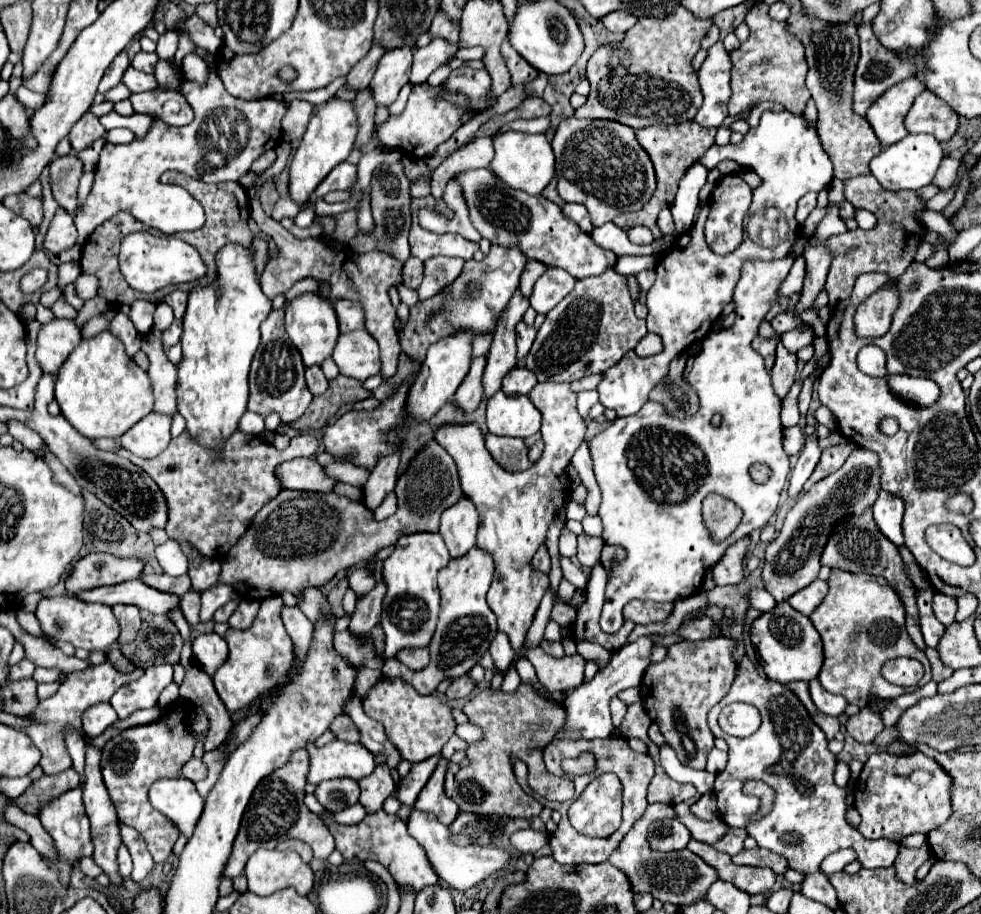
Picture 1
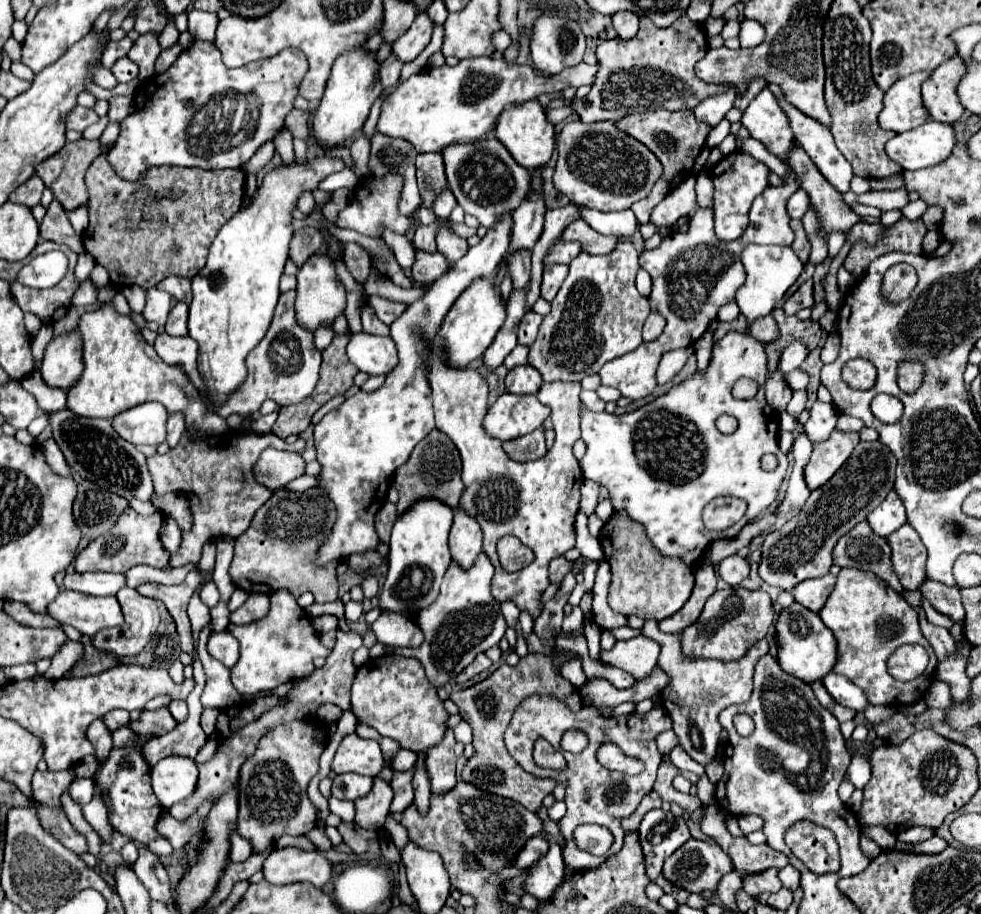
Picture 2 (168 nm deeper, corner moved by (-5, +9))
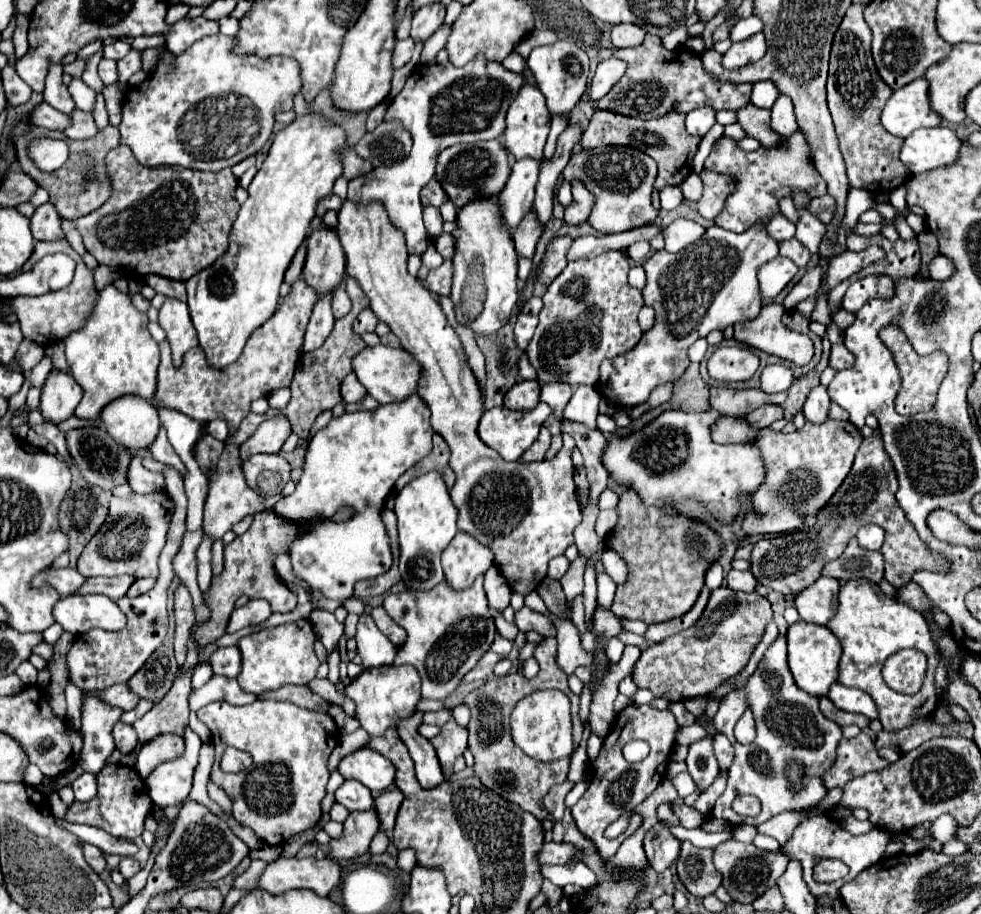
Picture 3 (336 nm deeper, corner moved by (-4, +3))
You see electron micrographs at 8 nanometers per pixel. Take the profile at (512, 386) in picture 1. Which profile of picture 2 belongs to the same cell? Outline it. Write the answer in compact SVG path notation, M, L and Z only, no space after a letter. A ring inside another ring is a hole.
M529 364L517 366L517 370L509 370L505 376L505 388L511 394L537 394L541 382L541 374L537 374Z

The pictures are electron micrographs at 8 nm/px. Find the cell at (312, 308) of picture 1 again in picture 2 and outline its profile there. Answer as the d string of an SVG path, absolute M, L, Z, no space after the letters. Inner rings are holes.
M313 254L297 274L297 300L295 312L299 324L309 330L315 330L321 324L333 324L337 314L345 310L345 288L335 274L335 262L327 254Z

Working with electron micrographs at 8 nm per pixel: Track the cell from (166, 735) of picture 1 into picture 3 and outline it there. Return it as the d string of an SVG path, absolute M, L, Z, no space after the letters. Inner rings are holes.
M106 766L96 774L98 780L98 794L88 800L88 802L74 802L64 816L68 822L78 822L78 824L88 824L106 830L108 834L116 838L126 838L126 840L136 840L144 832L144 822L152 814L152 800L148 796L146 784L140 782L140 774L130 768L130 766Z

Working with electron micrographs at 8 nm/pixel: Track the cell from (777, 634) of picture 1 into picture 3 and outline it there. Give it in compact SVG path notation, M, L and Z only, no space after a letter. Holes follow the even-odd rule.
M798 620L796 624L792 624L788 628L786 640L788 640L788 666L790 666L790 672L796 680L796 684L804 692L808 692L816 698L826 696L828 688L838 678L838 662L840 662L840 654L842 654L838 638L826 626L816 626L816 624Z

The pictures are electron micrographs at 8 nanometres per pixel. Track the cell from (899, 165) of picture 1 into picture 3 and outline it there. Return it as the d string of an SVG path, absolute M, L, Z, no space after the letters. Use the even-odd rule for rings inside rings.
M920 128L904 140L900 160L912 174L922 174L952 164L958 158L960 144L956 132L950 128Z

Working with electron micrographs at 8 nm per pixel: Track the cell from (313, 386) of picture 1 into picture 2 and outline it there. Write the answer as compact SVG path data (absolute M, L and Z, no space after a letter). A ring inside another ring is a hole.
M319 326L315 332L313 332L313 338L315 338L315 346L319 350L323 350L325 346L329 346L329 342L333 340L333 326Z

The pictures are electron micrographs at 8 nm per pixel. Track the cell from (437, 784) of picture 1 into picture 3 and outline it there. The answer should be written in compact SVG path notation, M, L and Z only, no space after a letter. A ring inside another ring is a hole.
M454 718L442 726L442 732L436 738L430 740L432 746L436 748L436 754L438 754L438 760L440 760L440 766L442 766L446 780L452 776L454 760L458 756L462 756L462 752L468 748L466 740L468 740L468 730L460 728L454 722Z

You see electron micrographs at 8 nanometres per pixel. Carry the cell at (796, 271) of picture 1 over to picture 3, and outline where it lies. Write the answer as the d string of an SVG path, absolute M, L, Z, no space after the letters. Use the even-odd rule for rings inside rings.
M804 204L804 208L798 208L796 238L810 250L810 254L818 254L824 232L826 232L826 226L808 212L808 204Z

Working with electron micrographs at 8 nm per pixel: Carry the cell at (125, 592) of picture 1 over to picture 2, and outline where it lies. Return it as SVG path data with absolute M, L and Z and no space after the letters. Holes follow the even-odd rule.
M69 572L63 580L65 590L77 590L91 596L115 596L121 586L125 586L125 576L111 572Z

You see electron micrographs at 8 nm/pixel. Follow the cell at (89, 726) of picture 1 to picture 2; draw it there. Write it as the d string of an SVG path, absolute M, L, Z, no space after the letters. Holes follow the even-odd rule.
M111 710L109 714L103 716L103 722L113 732L113 730L129 724L129 712L127 710Z

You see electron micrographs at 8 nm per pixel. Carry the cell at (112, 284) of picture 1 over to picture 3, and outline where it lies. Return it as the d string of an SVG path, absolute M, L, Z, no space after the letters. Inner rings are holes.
M120 144L106 154L106 170L112 182L110 200L76 220L84 246L98 264L118 268L124 276L158 274L186 282L224 254L230 226L240 210L234 198L238 180L230 168L222 172L148 168L136 164L130 148Z

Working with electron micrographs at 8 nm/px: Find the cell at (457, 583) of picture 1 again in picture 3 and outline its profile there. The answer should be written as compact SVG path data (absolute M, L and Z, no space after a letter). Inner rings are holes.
M478 576L468 590L454 590L448 582L442 582L430 592L418 592L412 596L412 592L404 590L386 596L384 610L408 632L408 640L398 648L394 664L412 664L420 672L422 698L448 698L464 674L490 650L496 638L496 624L490 614L482 582L484 576Z

